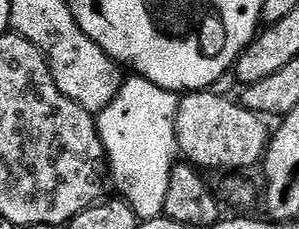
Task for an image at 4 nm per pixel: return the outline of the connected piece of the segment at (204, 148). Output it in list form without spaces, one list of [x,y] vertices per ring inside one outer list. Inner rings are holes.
[[[203,90],[200,92],[187,92],[179,99],[176,118],[174,119],[174,133],[178,143],[179,153],[189,163],[199,170],[211,168],[221,174],[242,174],[245,168],[250,168],[254,163],[261,161],[266,155],[268,147],[267,121],[257,112],[250,112],[242,107],[241,103],[229,100],[226,96],[217,96],[217,91]]]

